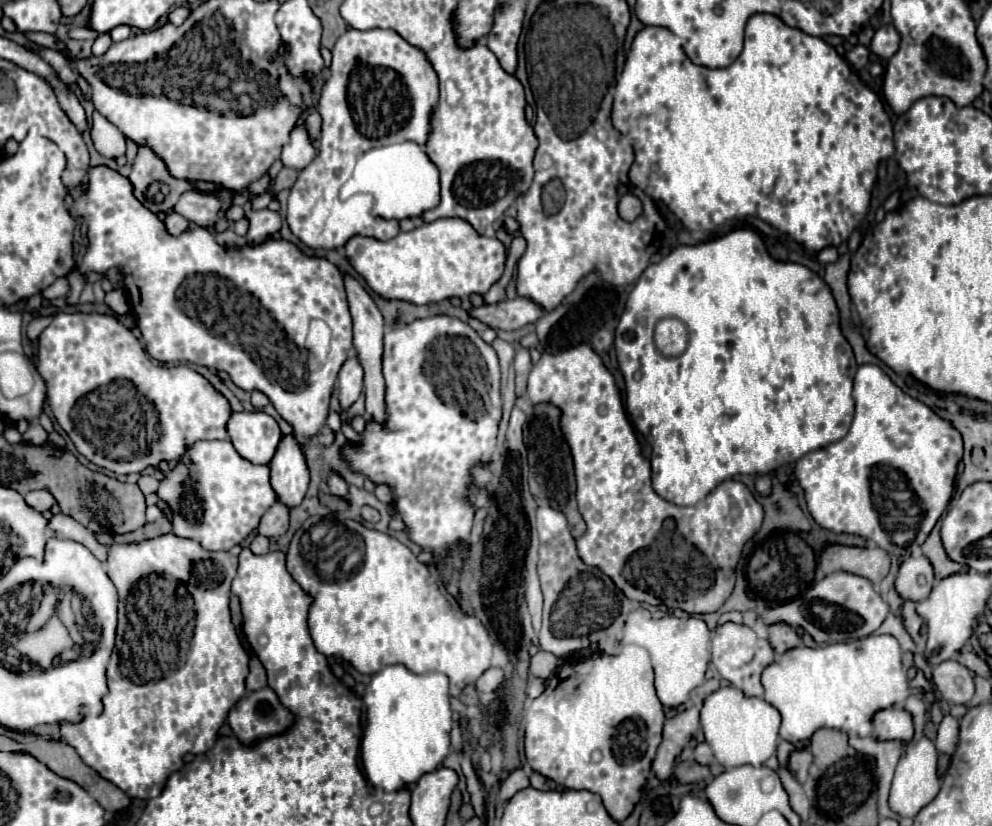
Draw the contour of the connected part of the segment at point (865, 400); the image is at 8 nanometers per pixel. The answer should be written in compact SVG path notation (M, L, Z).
M864 364L858 368L852 396L856 402L856 414L848 434L842 440L800 458L794 468L796 478L806 492L812 518L822 528L858 534L876 542L888 554L908 558L920 552L920 544L950 502L956 468L962 458L960 432L936 416L926 404L904 394L876 364Z

